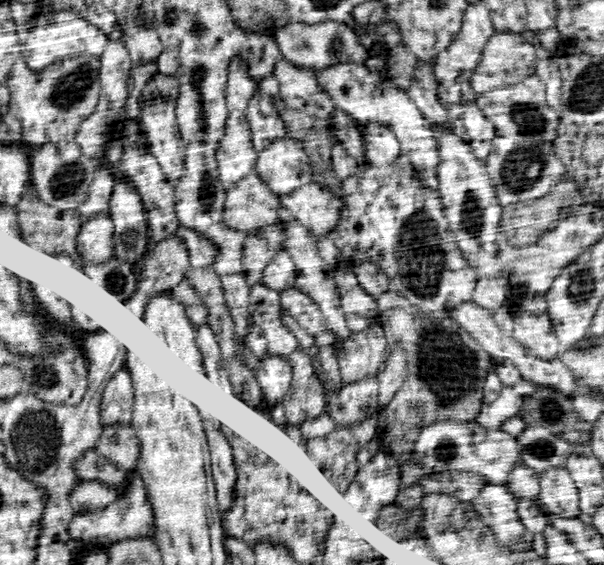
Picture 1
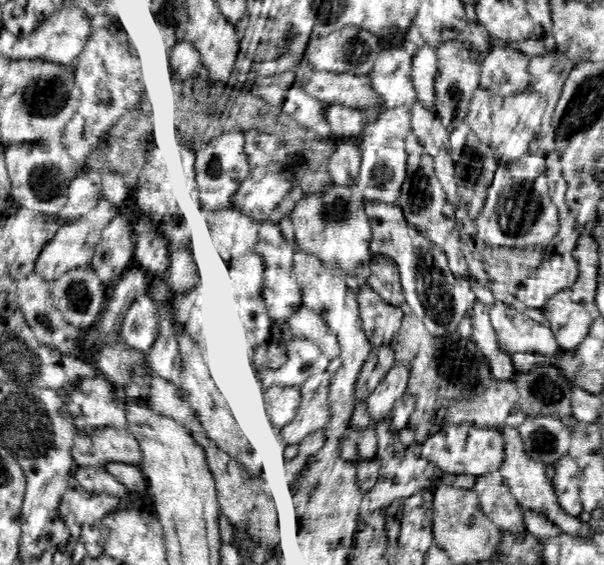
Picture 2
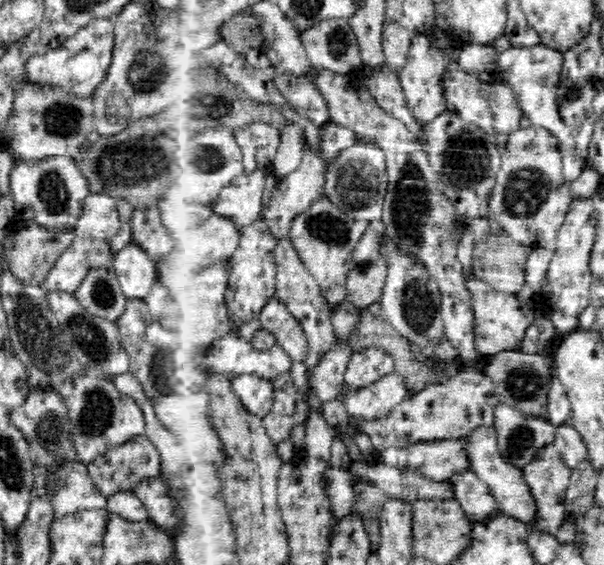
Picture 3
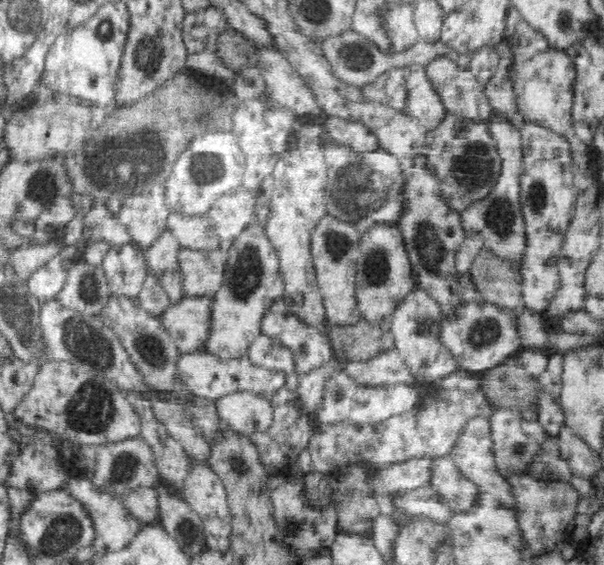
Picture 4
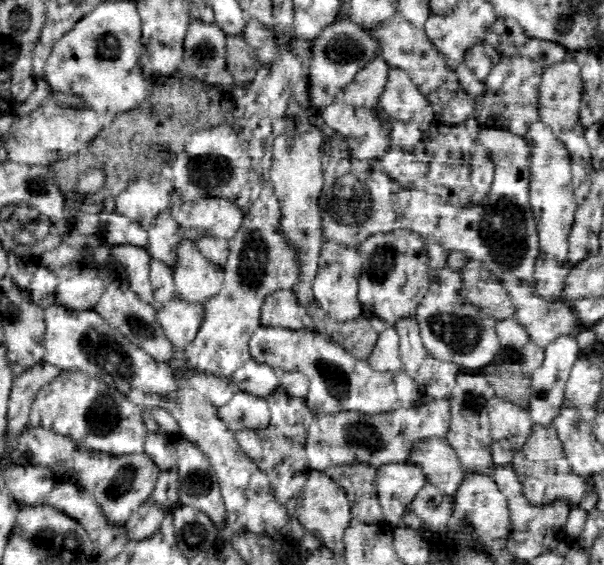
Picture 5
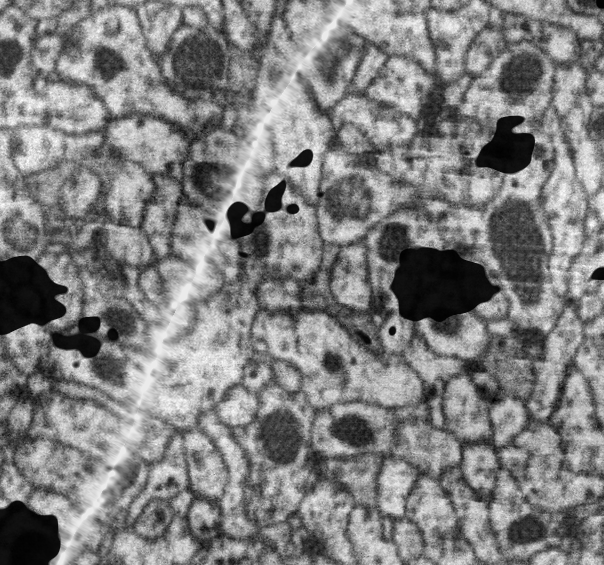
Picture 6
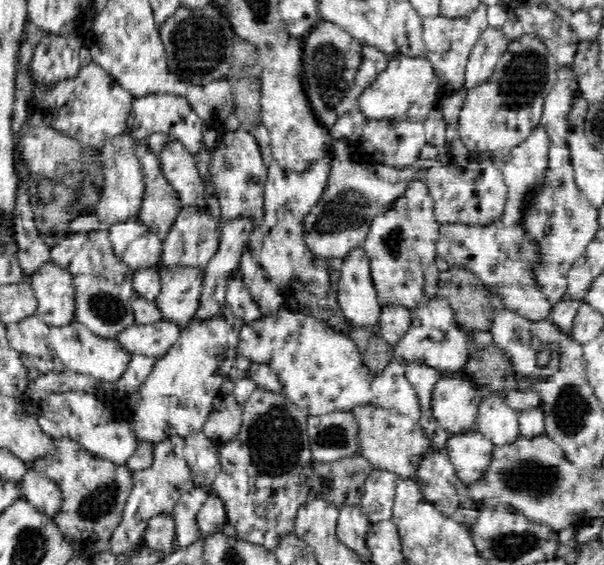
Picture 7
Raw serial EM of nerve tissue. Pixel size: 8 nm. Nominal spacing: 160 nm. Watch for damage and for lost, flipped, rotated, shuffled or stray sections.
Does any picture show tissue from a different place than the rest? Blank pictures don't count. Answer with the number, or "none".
none

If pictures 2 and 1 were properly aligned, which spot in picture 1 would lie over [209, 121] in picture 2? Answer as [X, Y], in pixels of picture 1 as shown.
[207, 108]

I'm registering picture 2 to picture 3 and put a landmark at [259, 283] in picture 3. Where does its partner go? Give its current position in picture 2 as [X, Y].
[278, 291]

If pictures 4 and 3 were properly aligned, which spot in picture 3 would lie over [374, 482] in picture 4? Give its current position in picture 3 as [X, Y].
[381, 473]

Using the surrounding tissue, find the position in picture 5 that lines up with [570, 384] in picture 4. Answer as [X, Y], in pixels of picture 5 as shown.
[571, 379]

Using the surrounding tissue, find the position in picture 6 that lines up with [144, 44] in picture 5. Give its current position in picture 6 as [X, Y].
[140, 51]

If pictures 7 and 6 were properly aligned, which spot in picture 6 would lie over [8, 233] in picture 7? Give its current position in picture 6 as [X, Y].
[7, 231]

